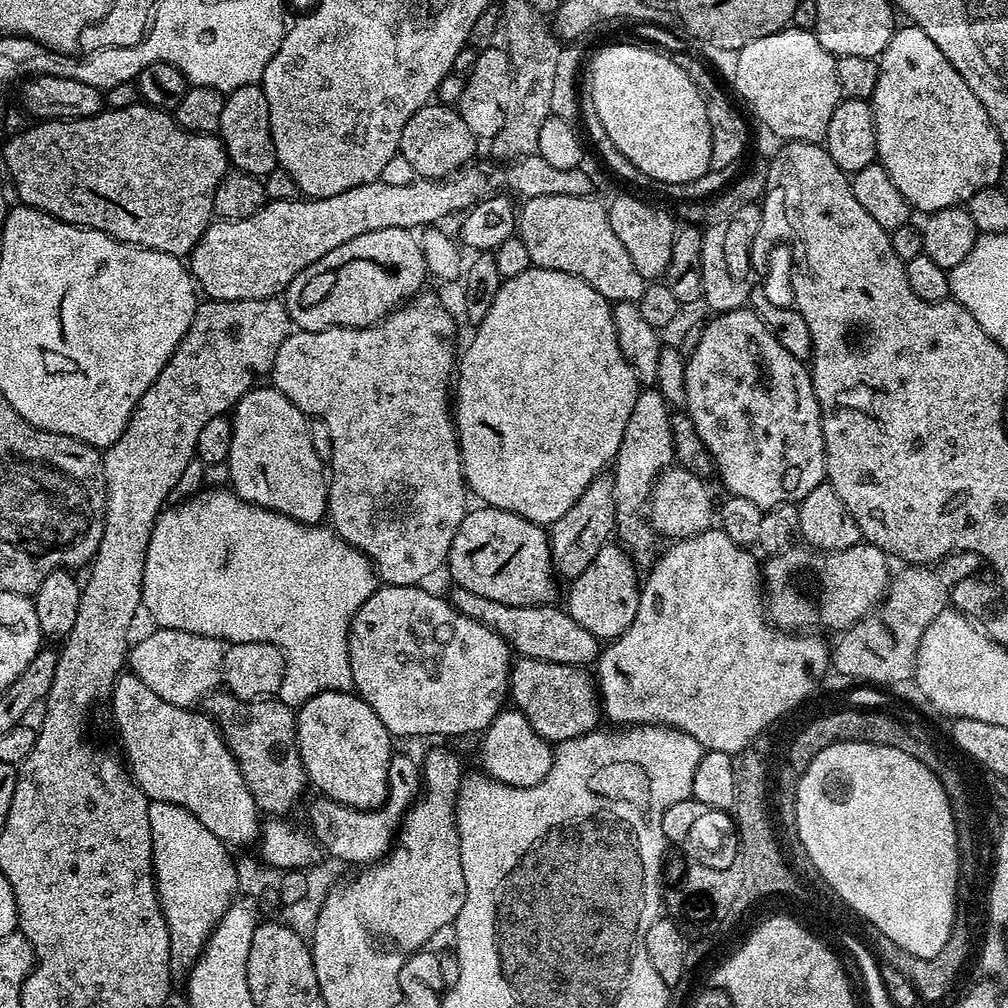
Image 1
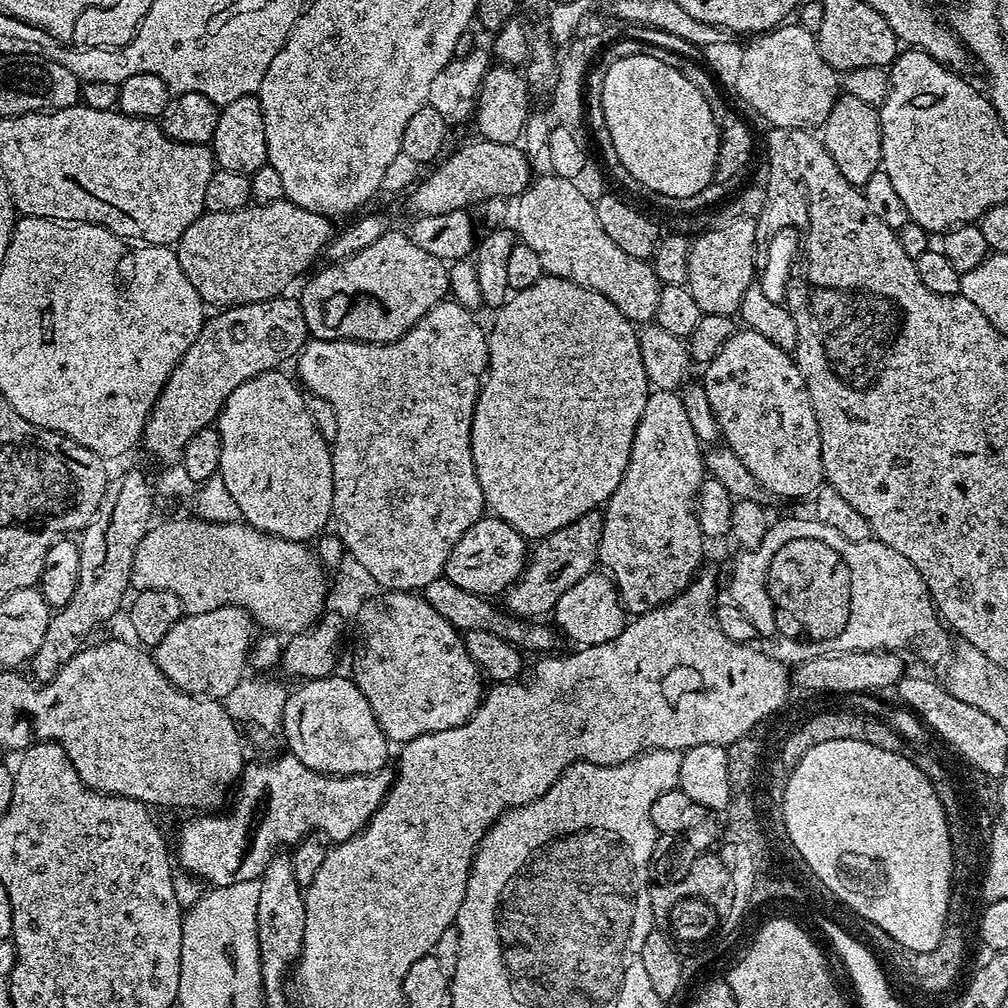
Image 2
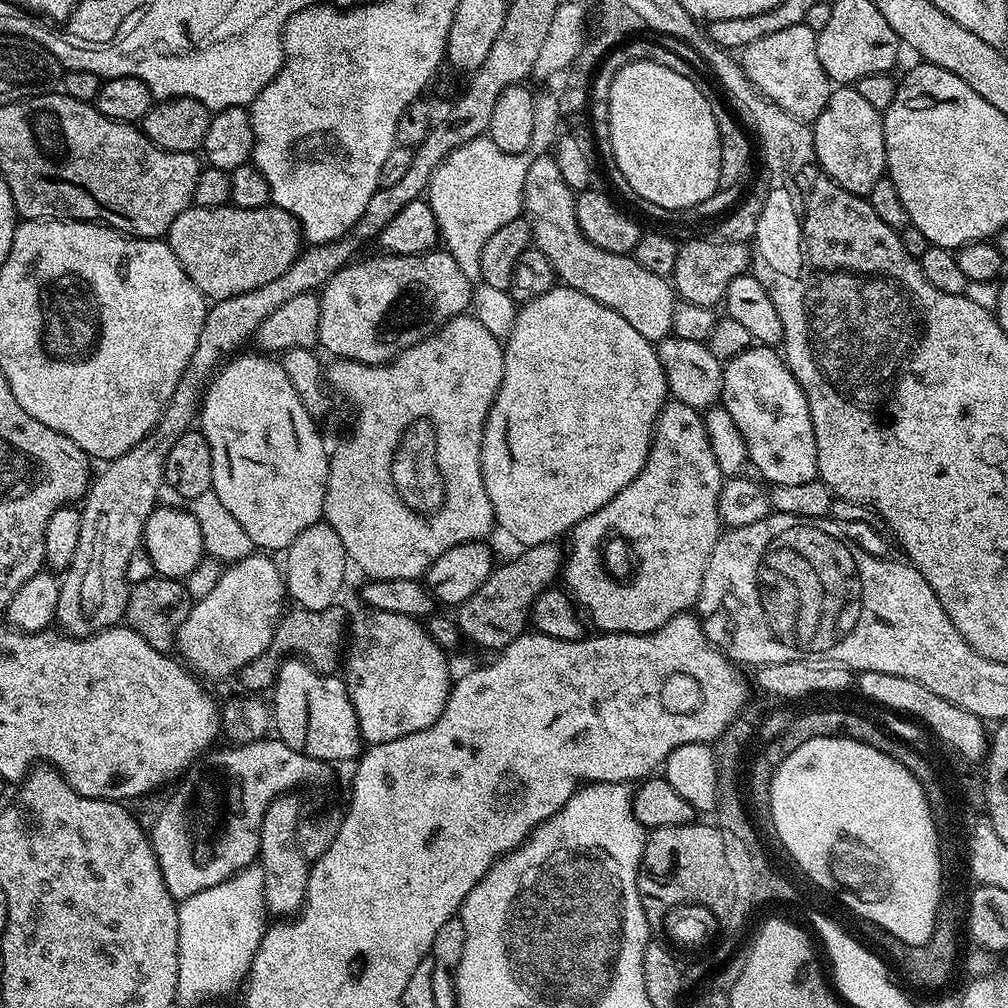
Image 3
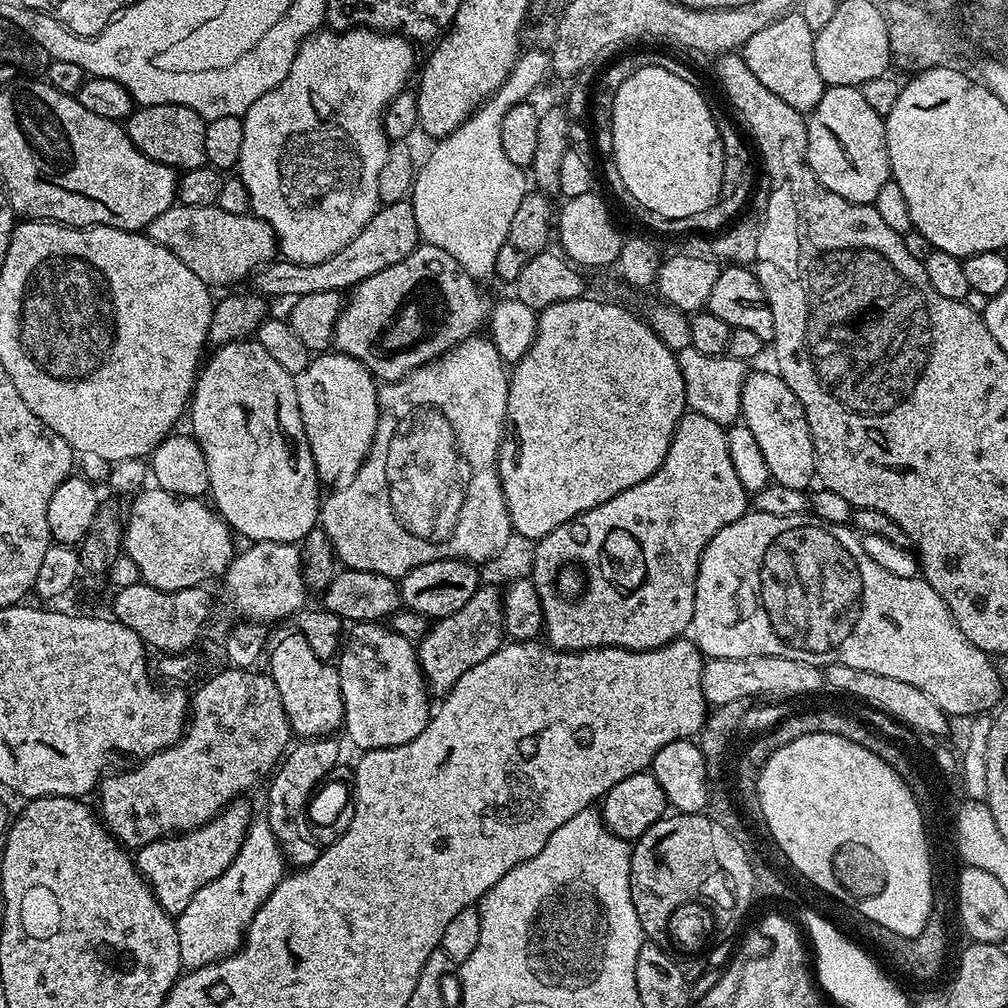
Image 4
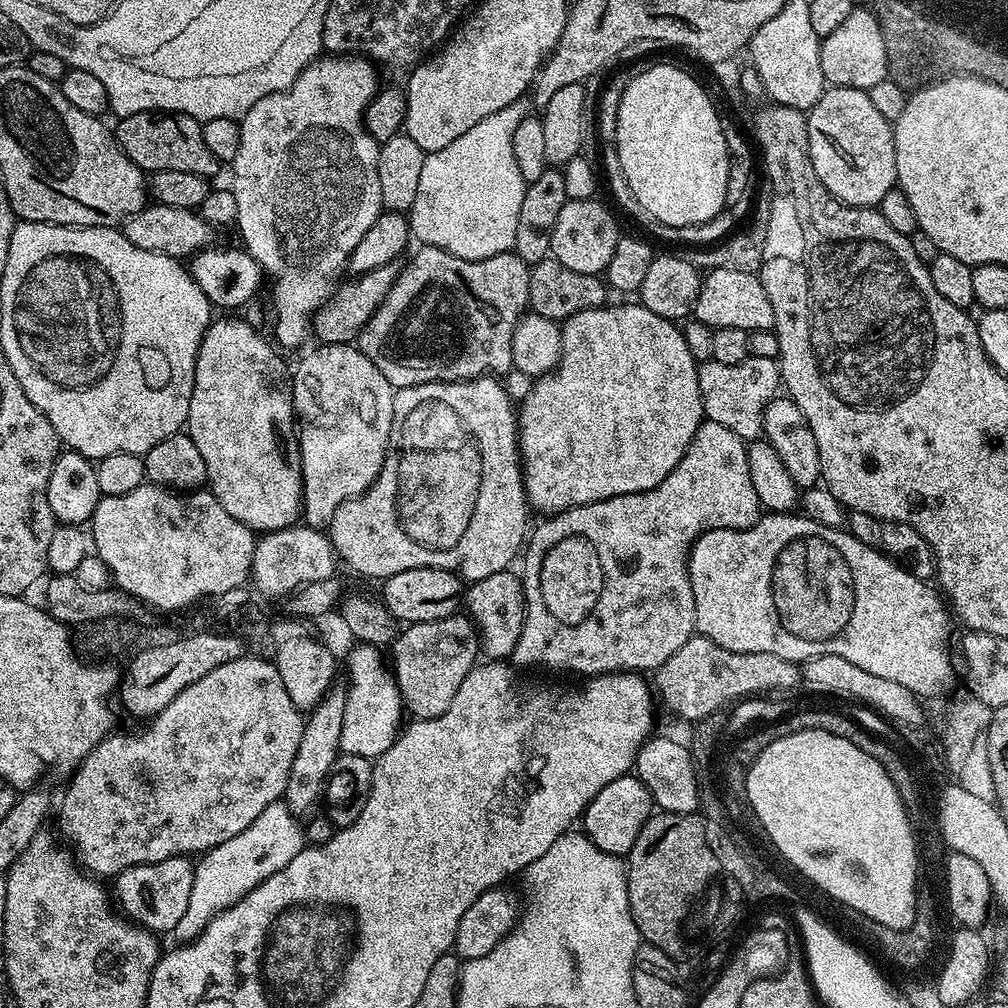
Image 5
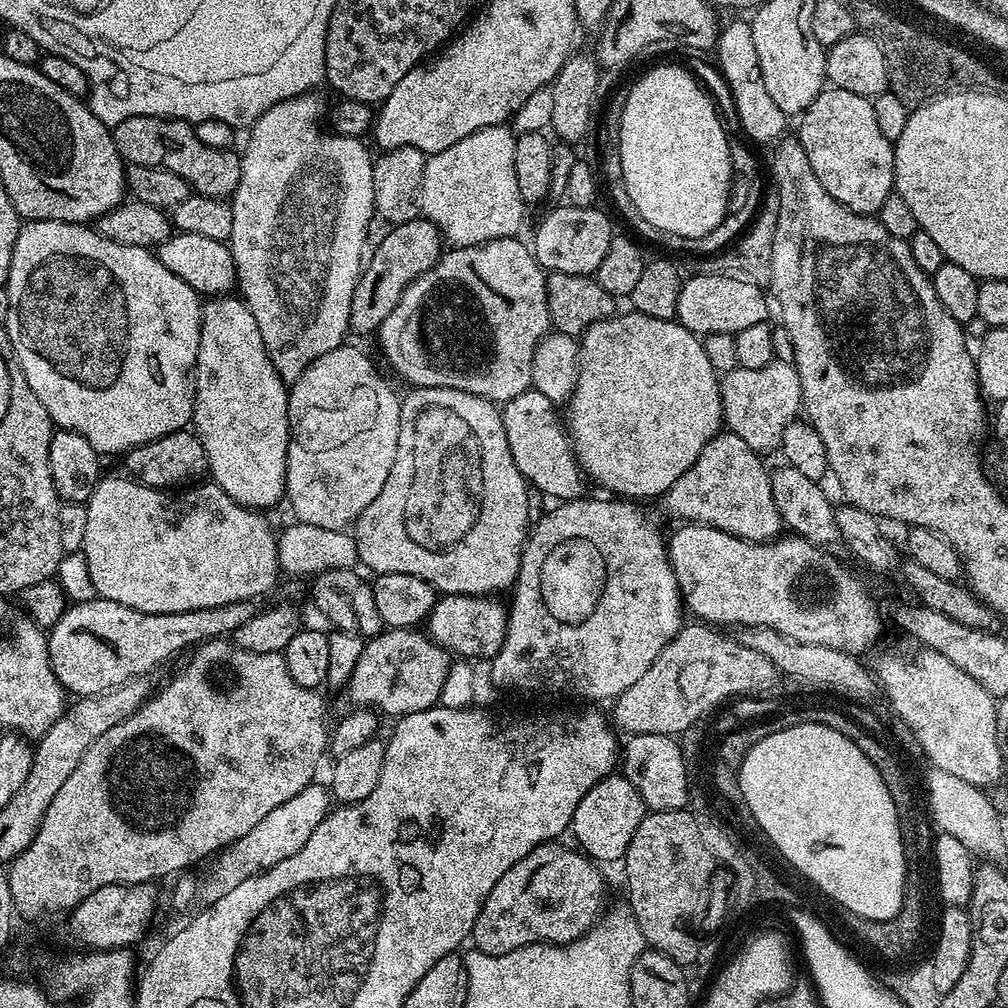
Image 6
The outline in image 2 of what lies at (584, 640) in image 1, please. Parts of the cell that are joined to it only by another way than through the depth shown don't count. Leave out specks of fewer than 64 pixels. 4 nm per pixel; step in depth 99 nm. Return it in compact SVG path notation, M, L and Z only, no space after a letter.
M443 575L422 589L422 595L426 602L430 602L430 606L434 606L434 610L438 610L438 614L442 614L442 618L446 618L446 622L450 622L450 626L454 626L461 633L486 630L489 634L498 634L498 638L502 638L508 644L515 644L525 653L548 654L555 649L552 647L556 644L557 633L551 627L548 629L544 622L519 619L499 603L478 594L470 594L470 590L462 590L462 586L454 586L454 582L450 582Z

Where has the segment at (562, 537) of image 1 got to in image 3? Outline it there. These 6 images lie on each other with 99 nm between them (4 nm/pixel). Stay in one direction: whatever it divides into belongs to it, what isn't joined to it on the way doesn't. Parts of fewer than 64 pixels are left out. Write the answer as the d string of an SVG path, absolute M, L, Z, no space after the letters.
M556 542L529 544L521 551L524 552L521 556L506 561L501 568L500 565L493 567L490 578L486 578L486 582L482 582L482 586L478 586L478 590L474 590L474 594L470 594L470 598L466 598L466 602L459 605L457 612L460 613L455 613L455 622L460 627L461 637L467 643L469 640L470 643L477 644L480 648L499 650L505 648L510 642L514 642L514 638L524 635L530 624L529 616L532 604L538 598L538 594L542 594L546 589L553 587L561 575L566 552L561 545L560 548L558 545L559 543Z

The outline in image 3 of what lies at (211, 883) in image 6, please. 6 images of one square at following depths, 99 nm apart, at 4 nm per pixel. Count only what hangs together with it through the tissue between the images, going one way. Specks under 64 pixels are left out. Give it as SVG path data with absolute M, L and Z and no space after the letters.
M259 866L244 868L240 872L235 872L230 878L226 878L226 882L218 882L218 886L210 886L210 890L202 890L198 894L194 894L190 898L179 901L178 907L178 986L176 987L177 1001L184 1004L200 1004L203 1000L208 1000L211 996L224 996L227 992L232 992L241 987L244 981L248 979L248 971L254 962L254 954L258 950L258 946L264 937L264 929L266 921L264 916L269 915L268 907L264 905L264 869Z

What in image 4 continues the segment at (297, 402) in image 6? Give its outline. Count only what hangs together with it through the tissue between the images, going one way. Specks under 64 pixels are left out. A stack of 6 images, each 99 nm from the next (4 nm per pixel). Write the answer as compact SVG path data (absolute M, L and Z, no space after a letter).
M335 350L315 355L307 367L296 377L299 413L302 414L303 429L310 442L311 454L315 460L316 472L321 481L328 484L347 482L360 469L368 456L377 430L379 412L379 389L377 381L368 368L354 358Z

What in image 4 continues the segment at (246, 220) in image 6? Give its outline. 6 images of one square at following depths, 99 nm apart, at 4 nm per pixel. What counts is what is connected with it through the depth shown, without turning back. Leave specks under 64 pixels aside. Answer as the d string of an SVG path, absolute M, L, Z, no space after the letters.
M352 28L348 32L334 32L331 30L317 30L298 46L294 54L294 62L290 66L290 74L282 78L282 82L274 90L262 94L254 106L245 112L242 119L242 154L238 165L238 178L244 183L244 188L250 194L250 212L260 220L265 220L274 230L278 252L281 257L295 264L313 264L330 258L330 254L338 254L366 222L381 207L378 194L378 174L382 170L382 162L386 162L388 135L384 133L384 111L386 106L397 96L405 91L408 79L413 79L416 64L416 52L413 41L400 34L385 34L377 32L374 28Z

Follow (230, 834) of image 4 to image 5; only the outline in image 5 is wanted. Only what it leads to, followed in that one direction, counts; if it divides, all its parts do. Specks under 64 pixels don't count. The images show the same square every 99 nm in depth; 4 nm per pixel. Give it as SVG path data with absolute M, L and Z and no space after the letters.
M175 856L162 862L139 864L122 870L114 878L114 900L119 911L133 924L147 928L153 934L175 933L178 921L186 910L186 902L190 902L193 867L193 861L189 857Z

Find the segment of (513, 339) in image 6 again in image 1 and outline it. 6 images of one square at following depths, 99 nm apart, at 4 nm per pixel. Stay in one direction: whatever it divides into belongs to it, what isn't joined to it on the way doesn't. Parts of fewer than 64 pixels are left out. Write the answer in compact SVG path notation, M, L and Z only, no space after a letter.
M409 229L374 230L342 242L338 250L330 250L318 262L306 266L289 282L282 299L293 325L301 332L365 328L417 295L428 275L420 241Z

